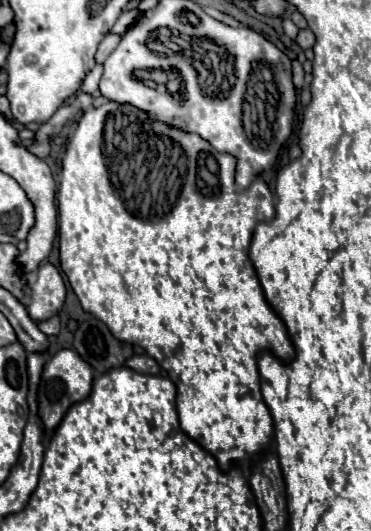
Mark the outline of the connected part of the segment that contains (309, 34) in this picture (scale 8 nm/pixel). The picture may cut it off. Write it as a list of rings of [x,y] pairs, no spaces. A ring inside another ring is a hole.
[[[306,28],[306,30],[300,30],[300,34],[298,34],[296,42],[300,44],[300,48],[308,50],[308,48],[312,48],[312,46],[314,46],[314,42],[316,42],[316,36],[314,36],[314,32],[312,32],[310,28]]]

